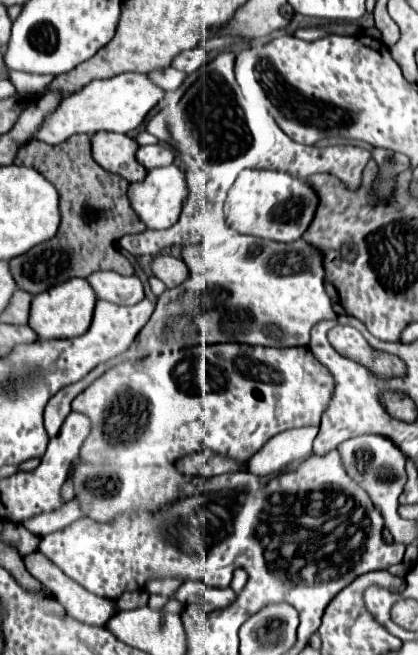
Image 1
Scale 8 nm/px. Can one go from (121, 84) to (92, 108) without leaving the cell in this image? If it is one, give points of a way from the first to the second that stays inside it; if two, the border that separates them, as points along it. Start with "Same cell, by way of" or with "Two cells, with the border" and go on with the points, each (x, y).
Same cell, by way of (96, 112)

